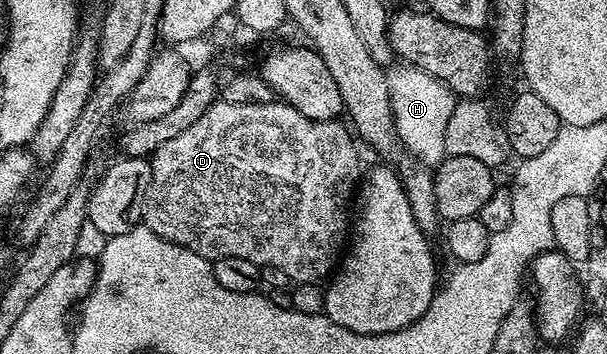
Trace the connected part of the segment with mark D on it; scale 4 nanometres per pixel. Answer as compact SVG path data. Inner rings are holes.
M215 102L205 111L203 118L199 118L199 122L187 126L183 130L183 134L171 138L171 142L163 142L159 146L159 150L153 152L150 166L151 184L143 205L144 224L151 230L155 230L155 234L159 238L175 242L210 262L219 258L247 258L247 262L255 262L260 268L282 267L287 277L298 284L316 284L324 281L338 267L339 261L346 251L347 237L351 232L349 207L352 204L354 207L355 193L358 191L359 181L363 176L361 156L357 153L358 141L355 139L354 133L344 123L342 123L343 125L341 123L340 119L312 120L299 114L299 110L295 110L284 102L272 104Z

